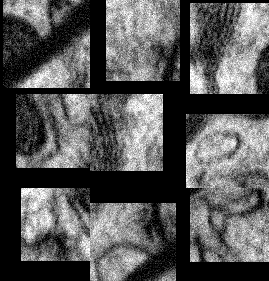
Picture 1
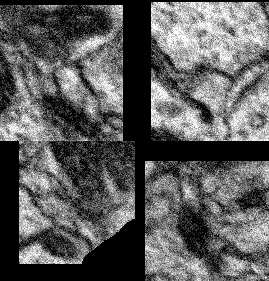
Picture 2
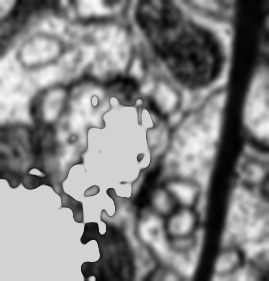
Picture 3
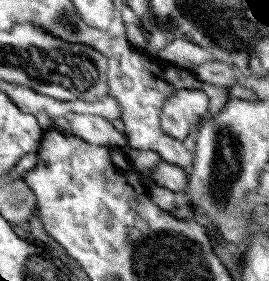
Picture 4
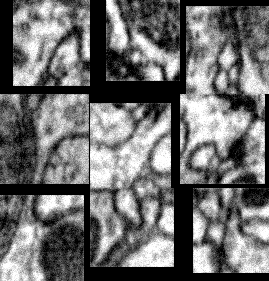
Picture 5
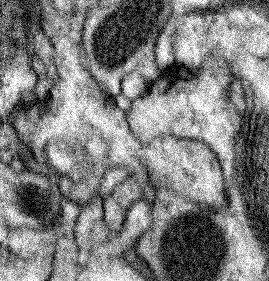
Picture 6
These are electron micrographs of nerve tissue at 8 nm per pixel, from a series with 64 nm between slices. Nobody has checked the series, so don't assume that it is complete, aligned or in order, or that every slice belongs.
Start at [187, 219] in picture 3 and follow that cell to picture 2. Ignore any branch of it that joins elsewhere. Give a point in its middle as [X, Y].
[72, 89]

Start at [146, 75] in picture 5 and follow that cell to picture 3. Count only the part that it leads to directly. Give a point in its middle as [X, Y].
[163, 101]

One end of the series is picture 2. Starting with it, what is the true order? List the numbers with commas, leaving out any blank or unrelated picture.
2, 4, 1, 3, 6, 5

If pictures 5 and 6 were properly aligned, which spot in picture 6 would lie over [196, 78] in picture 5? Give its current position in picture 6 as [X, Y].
[78, 73]

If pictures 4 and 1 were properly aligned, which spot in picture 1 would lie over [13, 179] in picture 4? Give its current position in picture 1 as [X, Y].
[237, 182]

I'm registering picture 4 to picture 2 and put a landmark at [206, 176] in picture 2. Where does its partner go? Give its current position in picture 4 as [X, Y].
[221, 57]

